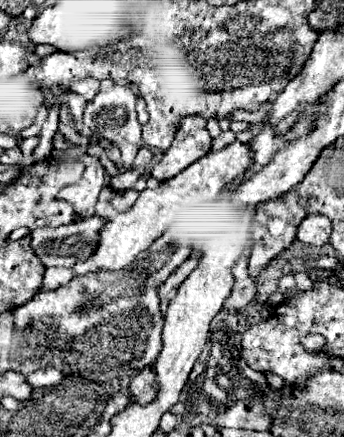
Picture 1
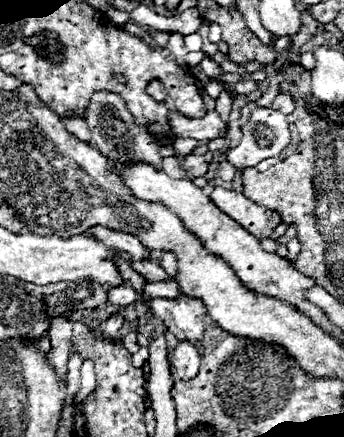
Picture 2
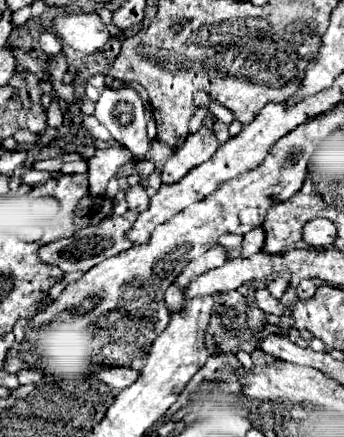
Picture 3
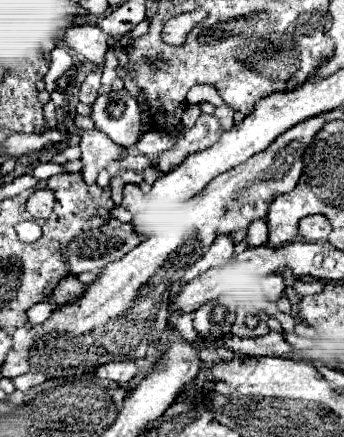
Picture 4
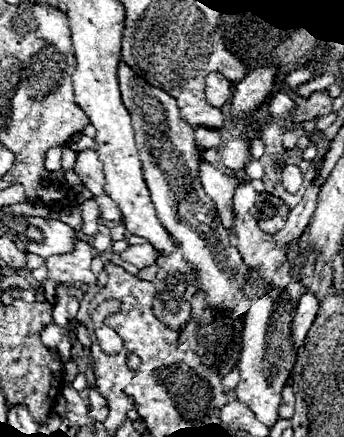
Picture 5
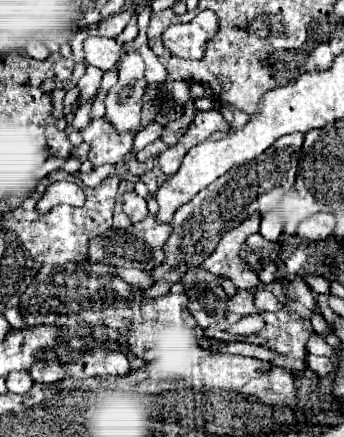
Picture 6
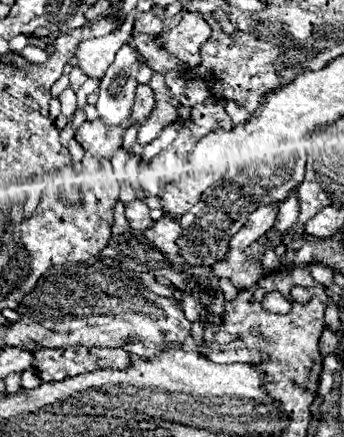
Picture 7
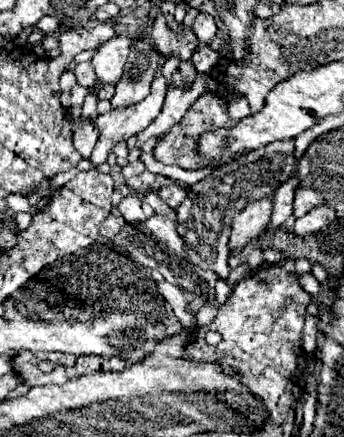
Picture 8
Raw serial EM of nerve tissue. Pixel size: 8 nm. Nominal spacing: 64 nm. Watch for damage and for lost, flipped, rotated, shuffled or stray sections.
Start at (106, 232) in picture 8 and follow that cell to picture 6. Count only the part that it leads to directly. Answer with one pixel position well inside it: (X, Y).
(121, 220)

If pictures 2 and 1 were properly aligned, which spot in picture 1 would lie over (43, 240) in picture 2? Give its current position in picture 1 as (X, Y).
(162, 348)

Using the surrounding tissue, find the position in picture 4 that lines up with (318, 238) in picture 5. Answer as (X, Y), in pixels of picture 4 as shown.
(201, 368)

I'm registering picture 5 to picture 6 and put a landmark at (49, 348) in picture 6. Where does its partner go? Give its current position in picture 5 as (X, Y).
(265, 368)

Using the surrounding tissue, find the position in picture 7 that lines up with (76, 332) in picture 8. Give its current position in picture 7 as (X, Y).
(81, 331)

